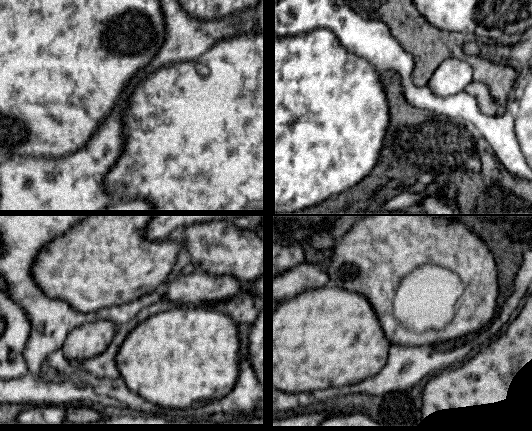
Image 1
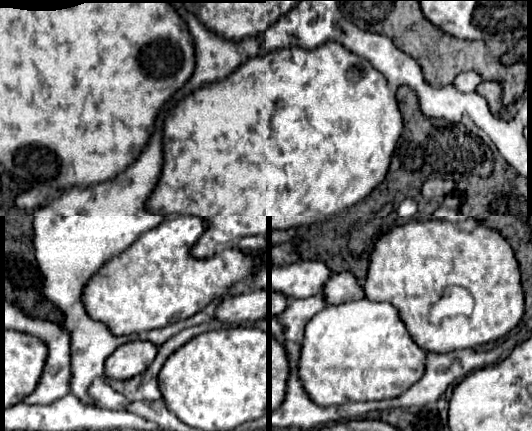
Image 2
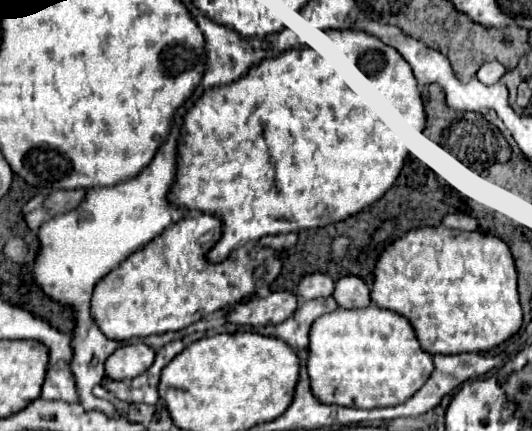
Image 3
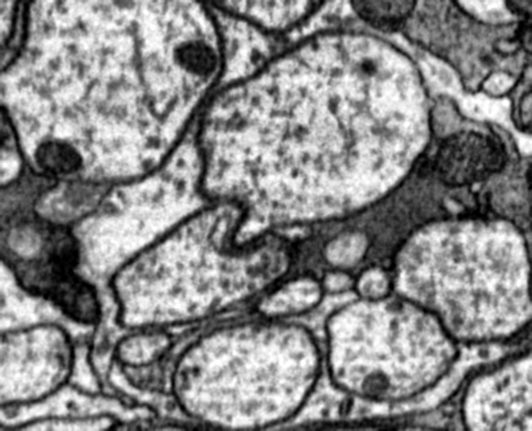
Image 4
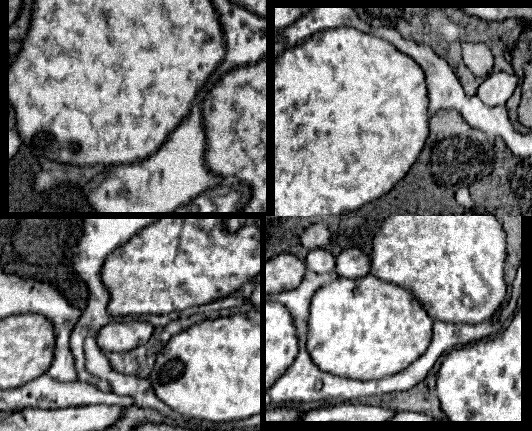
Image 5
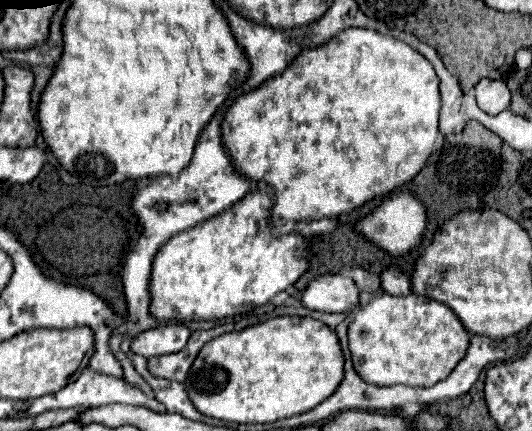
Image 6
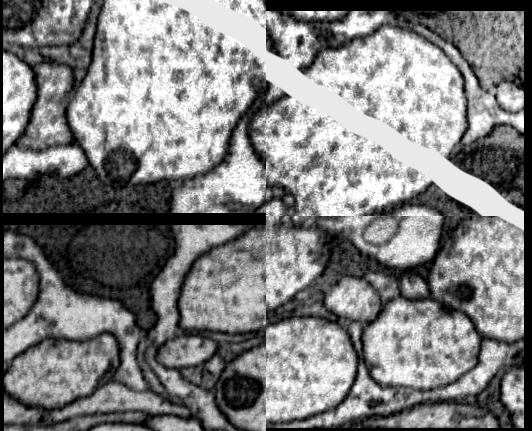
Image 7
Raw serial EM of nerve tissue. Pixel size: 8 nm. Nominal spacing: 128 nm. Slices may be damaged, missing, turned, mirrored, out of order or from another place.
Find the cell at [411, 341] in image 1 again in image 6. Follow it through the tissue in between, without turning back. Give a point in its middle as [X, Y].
[483, 264]

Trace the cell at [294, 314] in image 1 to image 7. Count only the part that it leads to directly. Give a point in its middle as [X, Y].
[417, 344]

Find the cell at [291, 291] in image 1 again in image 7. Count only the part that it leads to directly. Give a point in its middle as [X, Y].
[411, 286]

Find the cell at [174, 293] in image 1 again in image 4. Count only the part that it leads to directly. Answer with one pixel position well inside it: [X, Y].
[303, 294]

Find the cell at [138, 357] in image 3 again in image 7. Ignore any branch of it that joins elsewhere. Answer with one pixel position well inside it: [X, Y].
[187, 351]

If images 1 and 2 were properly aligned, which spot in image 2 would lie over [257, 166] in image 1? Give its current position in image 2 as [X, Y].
[270, 185]

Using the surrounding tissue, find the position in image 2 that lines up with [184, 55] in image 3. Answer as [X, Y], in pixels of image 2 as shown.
[186, 54]

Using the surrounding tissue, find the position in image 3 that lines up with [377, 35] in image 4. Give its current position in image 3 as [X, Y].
[382, 27]

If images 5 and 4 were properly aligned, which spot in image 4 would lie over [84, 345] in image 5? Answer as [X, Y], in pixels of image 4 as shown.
[115, 353]

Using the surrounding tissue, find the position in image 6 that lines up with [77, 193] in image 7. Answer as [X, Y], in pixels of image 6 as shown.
[61, 191]

